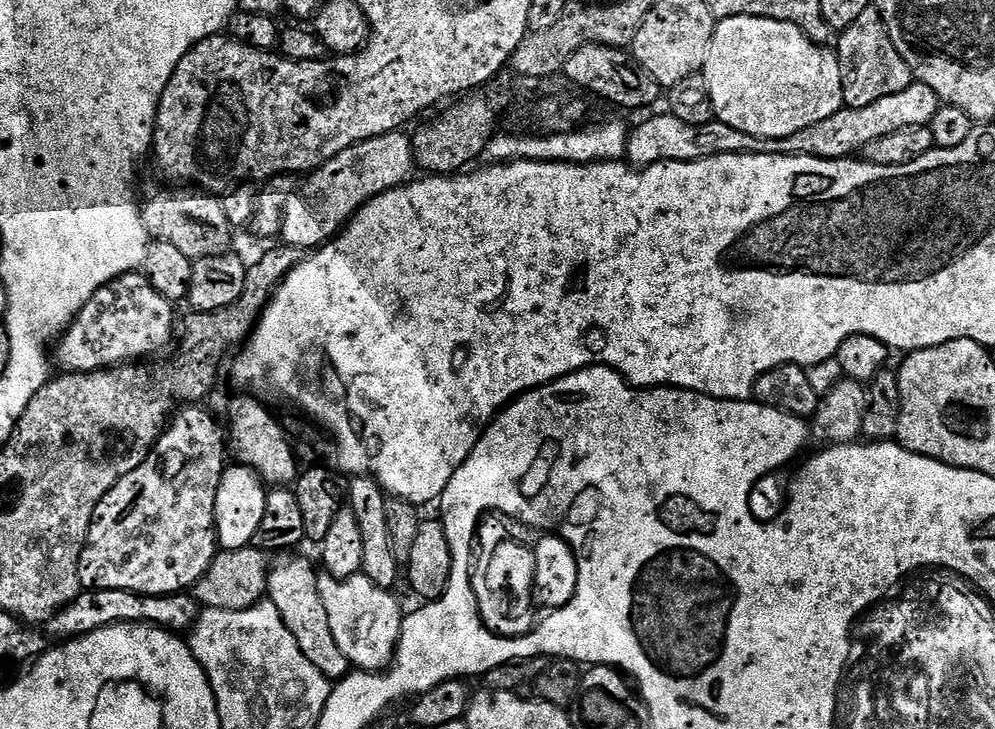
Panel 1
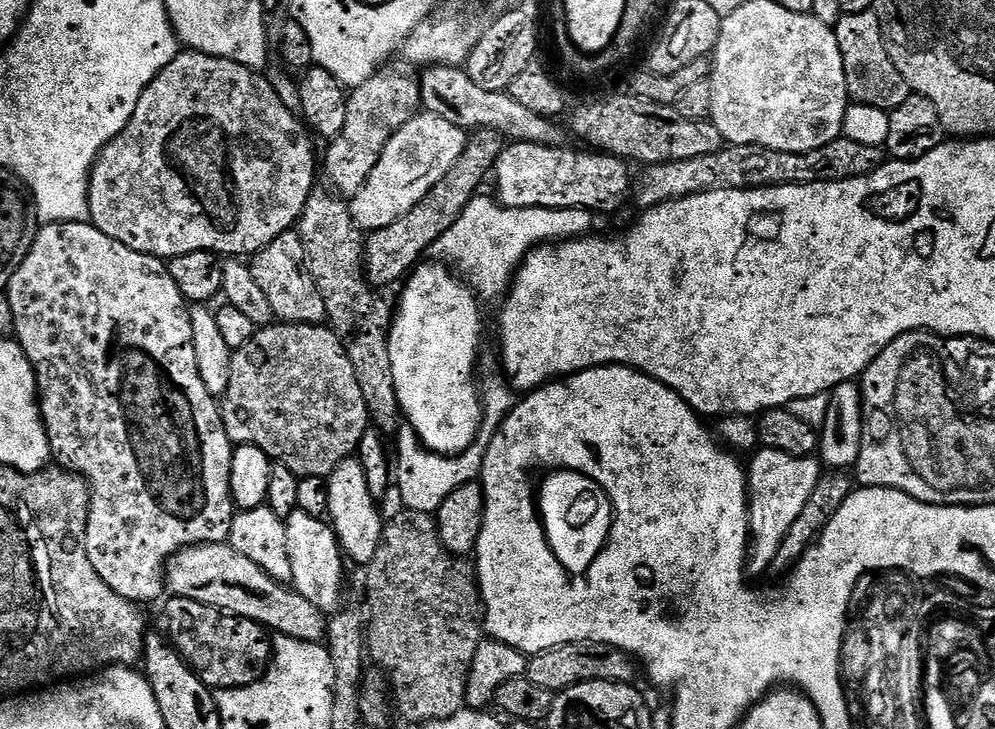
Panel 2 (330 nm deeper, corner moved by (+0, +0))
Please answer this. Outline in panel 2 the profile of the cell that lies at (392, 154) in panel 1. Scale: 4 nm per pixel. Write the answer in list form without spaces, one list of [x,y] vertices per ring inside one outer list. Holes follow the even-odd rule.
[[[421,111],[406,122],[386,142],[365,185],[351,197],[350,207],[356,225],[365,233],[377,232],[382,226],[390,226],[390,222],[398,222],[402,214],[414,210],[414,206],[450,174],[450,166],[462,158],[465,143],[465,129],[454,126],[454,122],[446,122],[446,118],[433,112]]]

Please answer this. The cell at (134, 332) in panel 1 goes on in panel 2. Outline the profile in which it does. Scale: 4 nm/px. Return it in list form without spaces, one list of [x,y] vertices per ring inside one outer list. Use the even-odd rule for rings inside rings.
[[[90,222],[45,223],[37,231],[36,241],[32,243],[32,249],[28,251],[28,257],[22,262],[22,266],[18,266],[14,278],[10,278],[6,295],[10,302],[10,310],[14,310],[14,326],[16,327],[14,339],[16,343],[22,346],[26,358],[32,364],[32,369],[36,371],[36,387],[42,393],[39,397],[40,414],[43,416],[44,426],[48,430],[48,441],[52,444],[52,455],[55,463],[60,466],[66,466],[69,472],[74,472],[78,476],[84,477],[92,489],[92,502],[90,504],[90,514],[88,515],[88,529],[86,530],[86,554],[90,554],[90,566],[94,566],[94,570],[98,570],[98,578],[102,578],[102,582],[106,582],[106,586],[110,586],[110,590],[122,594],[122,598],[133,602],[156,600],[163,592],[164,594],[166,592],[165,565],[168,560],[176,552],[180,552],[183,548],[188,548],[192,545],[225,543],[230,534],[230,526],[232,525],[232,517],[234,515],[232,491],[230,490],[230,470],[232,469],[234,445],[224,429],[221,405],[206,390],[206,386],[198,374],[198,358],[194,354],[194,342],[192,341],[194,330],[192,329],[192,313],[189,311],[189,301],[185,300],[184,295],[180,293],[174,278],[170,278],[167,263],[161,260],[159,256],[147,256],[138,250],[130,250],[130,246],[122,246],[122,242],[102,234],[102,230],[98,230]]]

